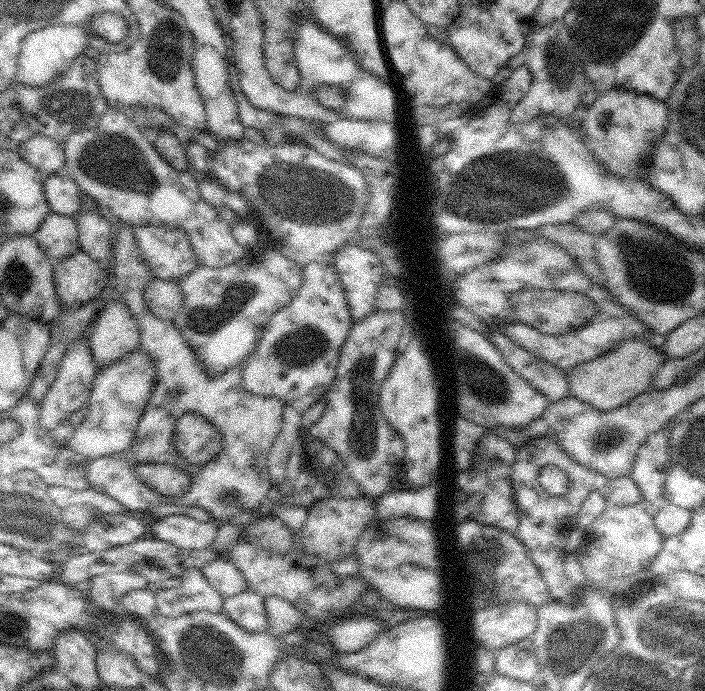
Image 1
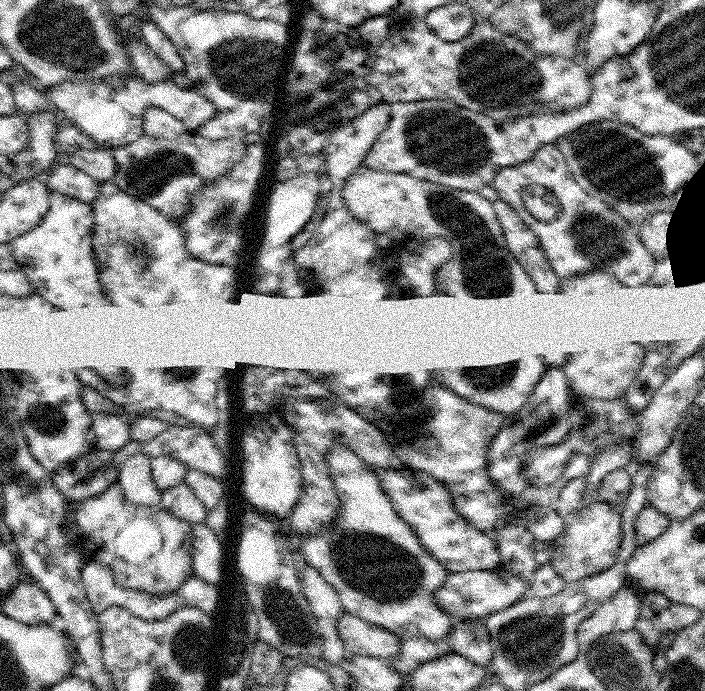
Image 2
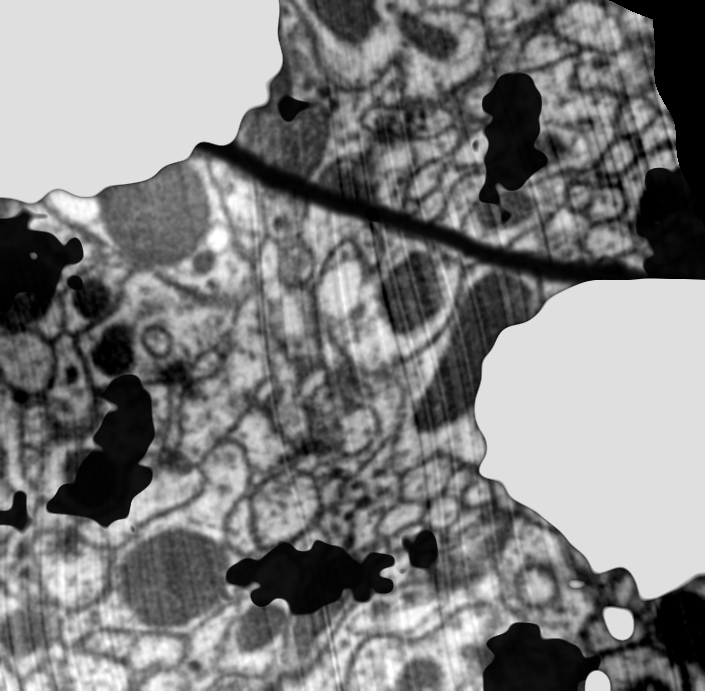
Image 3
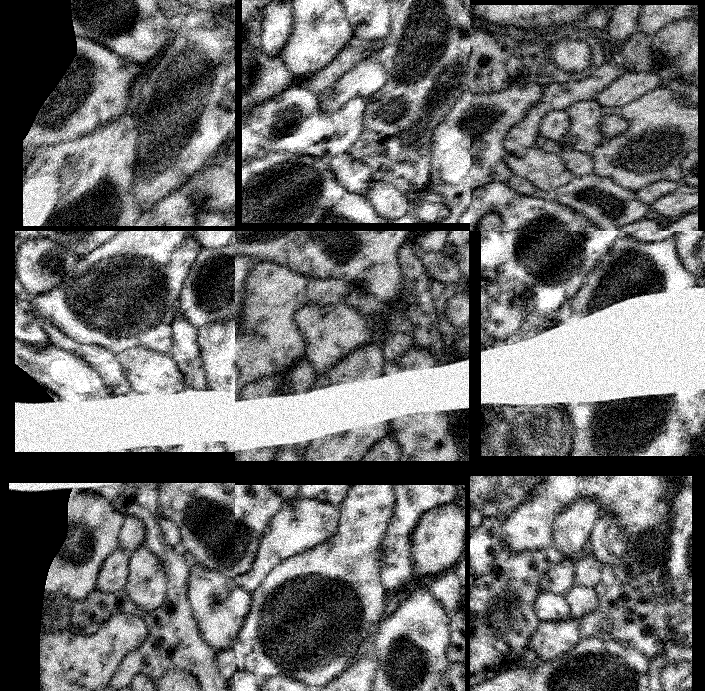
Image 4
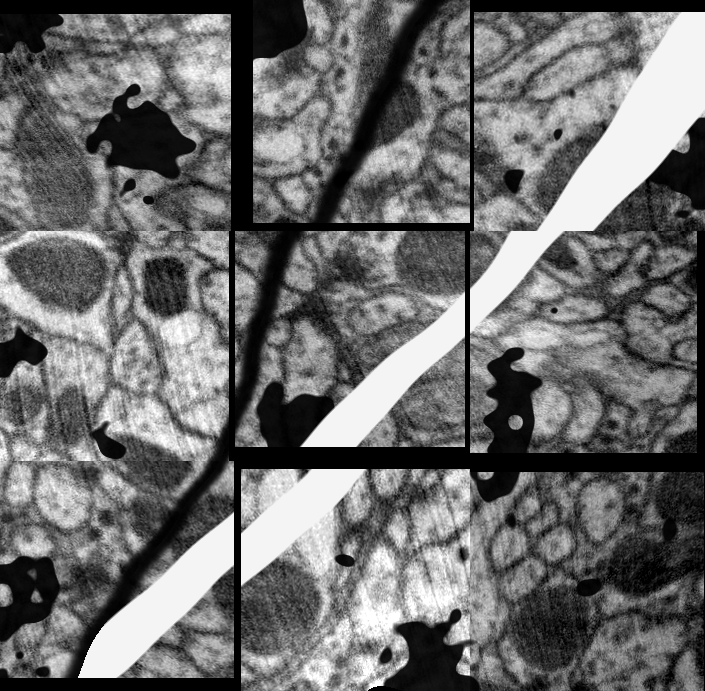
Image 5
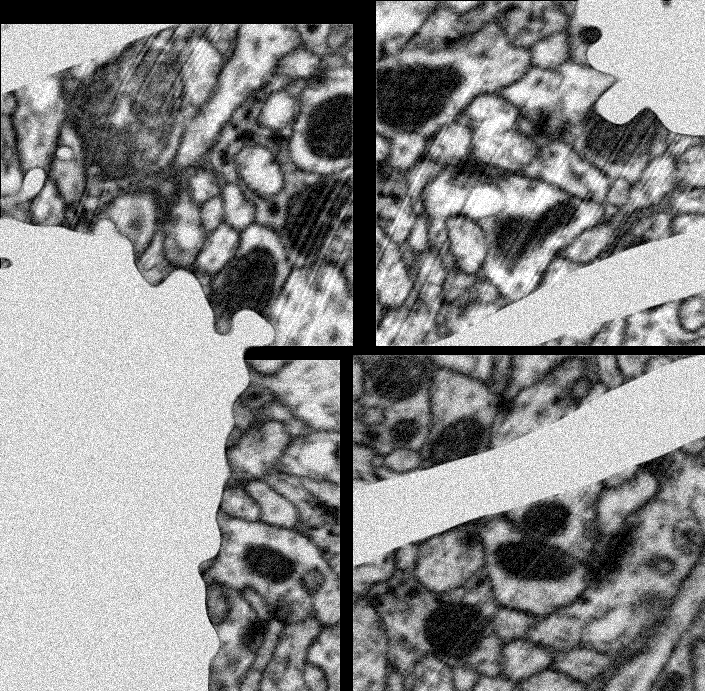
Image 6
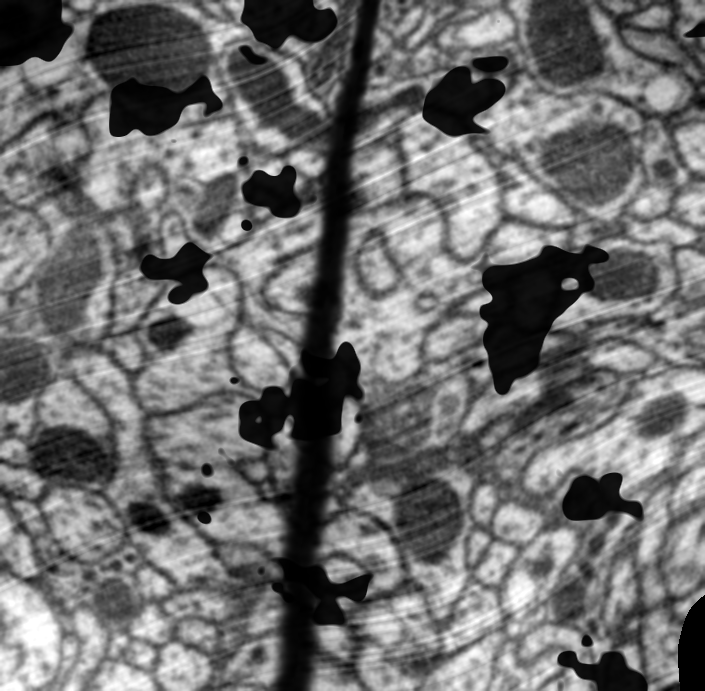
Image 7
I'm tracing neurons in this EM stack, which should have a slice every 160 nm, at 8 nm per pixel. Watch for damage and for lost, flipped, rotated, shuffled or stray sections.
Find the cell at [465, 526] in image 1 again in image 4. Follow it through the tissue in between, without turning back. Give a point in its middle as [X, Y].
[299, 525]

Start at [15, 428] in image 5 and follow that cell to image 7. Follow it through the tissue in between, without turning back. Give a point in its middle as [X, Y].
[8, 373]

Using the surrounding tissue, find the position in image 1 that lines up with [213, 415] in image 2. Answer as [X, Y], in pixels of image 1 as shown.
[271, 513]

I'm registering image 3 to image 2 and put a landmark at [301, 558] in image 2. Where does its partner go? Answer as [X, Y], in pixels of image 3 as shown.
[235, 590]

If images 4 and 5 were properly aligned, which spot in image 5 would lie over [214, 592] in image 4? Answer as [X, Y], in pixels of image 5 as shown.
[143, 522]

